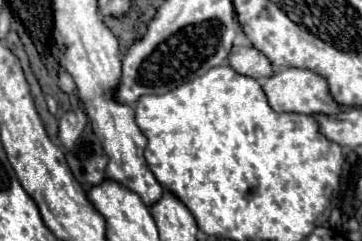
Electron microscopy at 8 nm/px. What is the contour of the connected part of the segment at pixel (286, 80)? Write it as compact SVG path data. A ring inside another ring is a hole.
M297 67L281 69L281 71L273 73L271 77L267 77L261 87L263 87L263 93L265 93L271 109L277 113L291 111L291 113L313 115L313 113L337 113L339 111L339 105L327 93L327 81L309 69L297 69Z

